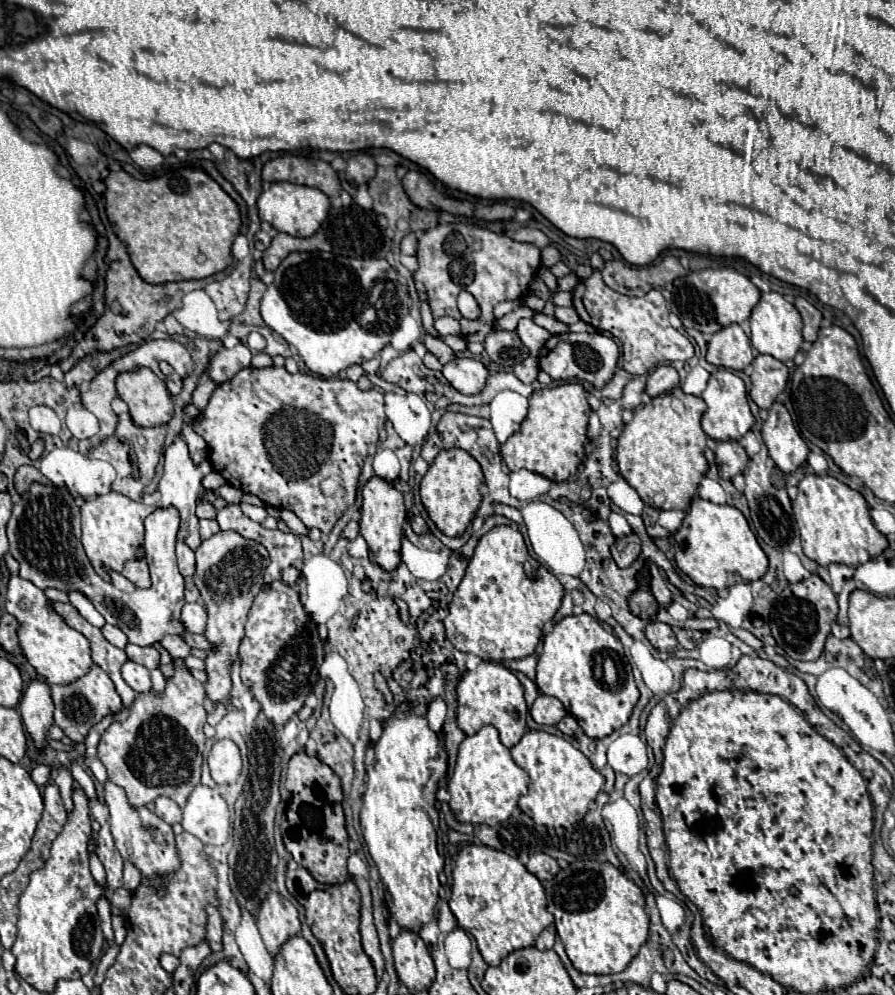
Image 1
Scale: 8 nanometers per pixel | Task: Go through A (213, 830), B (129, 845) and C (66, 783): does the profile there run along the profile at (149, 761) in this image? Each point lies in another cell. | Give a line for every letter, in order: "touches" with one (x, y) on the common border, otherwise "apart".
A: touches (190, 794)
B: touches (126, 795)
C: apart

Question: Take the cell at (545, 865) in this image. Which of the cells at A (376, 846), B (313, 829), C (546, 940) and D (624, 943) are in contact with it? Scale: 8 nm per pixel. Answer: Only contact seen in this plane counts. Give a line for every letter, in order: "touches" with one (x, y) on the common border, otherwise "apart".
A: apart
B: apart
C: apart
D: touches (552, 877)

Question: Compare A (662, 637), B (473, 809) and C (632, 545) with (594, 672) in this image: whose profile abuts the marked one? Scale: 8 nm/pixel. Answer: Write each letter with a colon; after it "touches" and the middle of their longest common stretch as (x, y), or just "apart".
A: apart
B: apart
C: apart

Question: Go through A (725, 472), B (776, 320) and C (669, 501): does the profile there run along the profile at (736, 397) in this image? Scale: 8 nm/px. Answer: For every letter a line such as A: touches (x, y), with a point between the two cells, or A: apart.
A: touches (730, 439)
B: apart
C: touches (703, 414)

